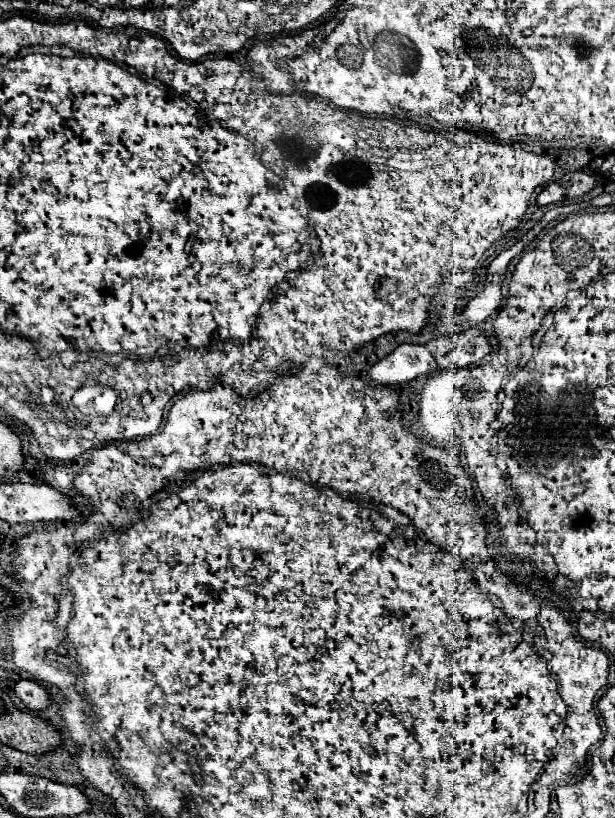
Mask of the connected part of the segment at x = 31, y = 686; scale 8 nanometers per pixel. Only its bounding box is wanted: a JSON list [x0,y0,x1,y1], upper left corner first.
[14,680,52,710]

